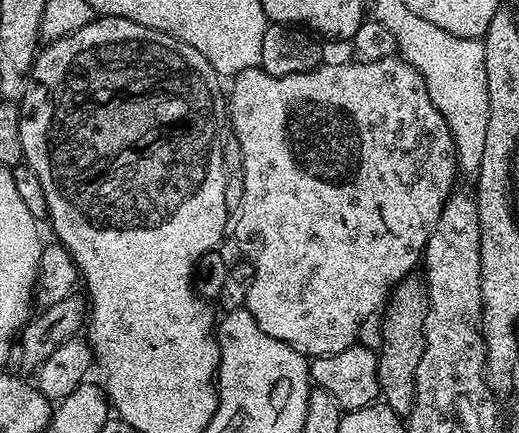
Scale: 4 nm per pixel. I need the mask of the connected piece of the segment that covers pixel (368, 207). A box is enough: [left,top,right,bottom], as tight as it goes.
[226,57,458,357]

